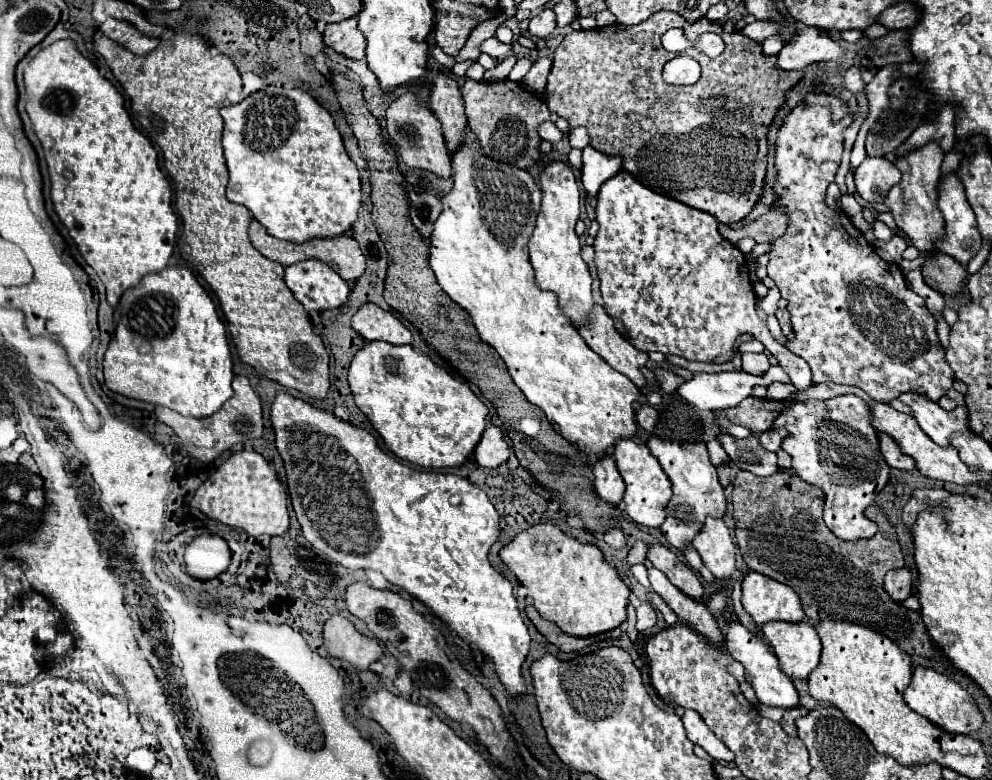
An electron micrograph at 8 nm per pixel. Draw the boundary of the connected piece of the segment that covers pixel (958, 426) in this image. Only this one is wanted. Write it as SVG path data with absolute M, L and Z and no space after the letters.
M906 392L906 394L900 394L898 397L904 404L908 404L912 410L914 410L914 418L918 422L918 426L940 446L950 446L950 438L954 434L970 434L970 436L976 436L974 432L970 432L970 414L966 410L966 406L956 406L954 410L944 410L940 408L936 402L916 394L916 392Z

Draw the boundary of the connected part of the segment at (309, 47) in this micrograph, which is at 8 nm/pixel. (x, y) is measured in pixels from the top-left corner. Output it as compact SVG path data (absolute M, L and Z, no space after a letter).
M308 14L300 16L298 28L300 28L302 52L304 54L308 54L310 58L316 58L320 54L326 54L326 44L322 40L322 34L316 30L316 24L314 24L314 20Z

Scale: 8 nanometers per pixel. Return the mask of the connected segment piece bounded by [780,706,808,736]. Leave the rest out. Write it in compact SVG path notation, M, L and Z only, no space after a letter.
M800 706L800 708L792 708L792 710L786 710L786 712L784 712L784 718L780 720L784 732L788 732L790 736L796 736L796 720L798 720L800 716L804 716L806 712L808 712L808 710L806 710L804 706Z

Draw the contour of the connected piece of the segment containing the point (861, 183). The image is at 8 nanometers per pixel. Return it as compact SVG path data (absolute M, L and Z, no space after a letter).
M884 156L882 158L866 158L858 168L856 168L856 174L854 174L854 182L856 182L856 188L860 192L860 196L864 198L864 202L872 204L872 202L882 202L888 194L888 190L898 184L900 180L900 174L898 174L898 168L886 160Z

